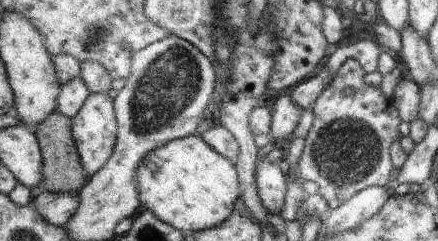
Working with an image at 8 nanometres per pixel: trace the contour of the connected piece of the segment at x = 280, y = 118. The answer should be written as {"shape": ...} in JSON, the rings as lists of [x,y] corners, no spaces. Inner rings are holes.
{"shape":[[[284,94],[277,98],[274,105],[274,113],[272,118],[271,137],[276,145],[280,145],[284,139],[294,134],[294,130],[300,124],[300,116],[306,112],[300,106],[297,106],[291,98],[290,94]]]}

